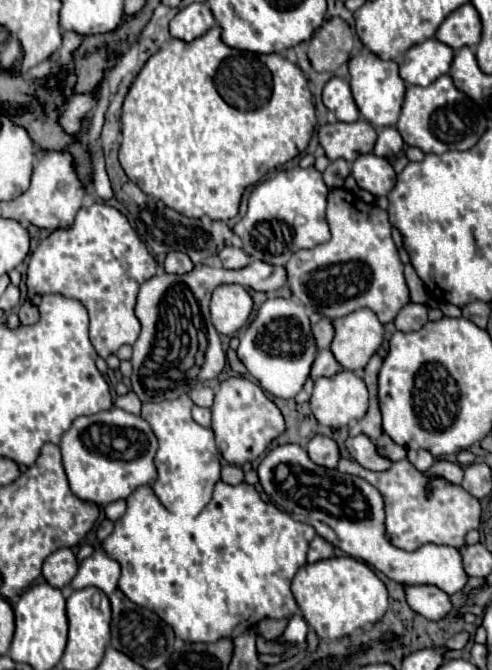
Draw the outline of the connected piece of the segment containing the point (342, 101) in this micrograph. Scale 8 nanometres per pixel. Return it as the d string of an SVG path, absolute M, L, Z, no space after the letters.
M340 77L330 79L326 83L326 87L324 87L322 99L324 99L324 105L336 115L338 121L354 123L354 121L360 119L360 111L358 111L356 103L354 103L348 81L344 81Z

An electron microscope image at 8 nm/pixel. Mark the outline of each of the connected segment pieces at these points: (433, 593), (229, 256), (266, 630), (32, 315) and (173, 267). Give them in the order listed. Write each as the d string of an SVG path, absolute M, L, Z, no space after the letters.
M410 585L406 587L406 597L408 597L408 605L416 613L432 621L444 619L452 611L450 595L446 595L442 589L434 585Z
M224 247L220 253L220 261L226 269L242 269L250 263L250 257L238 247Z
M262 619L260 623L258 623L258 631L266 637L266 639L276 639L282 631L284 631L284 627L288 625L288 619Z
M28 301L20 307L18 315L20 315L20 323L22 325L34 325L38 321L38 309L32 307L32 305L28 305Z
M172 251L172 253L168 253L164 267L166 267L168 273L178 273L178 275L182 275L182 273L192 271L192 261L190 261L190 257L188 257L186 253Z

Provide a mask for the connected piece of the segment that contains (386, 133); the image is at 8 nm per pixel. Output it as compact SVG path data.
M382 127L378 131L378 141L374 145L374 155L390 159L392 155L396 155L402 149L402 145L404 145L404 141L402 141L400 133L396 131L396 127Z

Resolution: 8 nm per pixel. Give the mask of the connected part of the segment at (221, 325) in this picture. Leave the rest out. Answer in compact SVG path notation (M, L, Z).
M220 285L210 301L212 323L222 335L234 335L252 313L252 297L242 285Z

